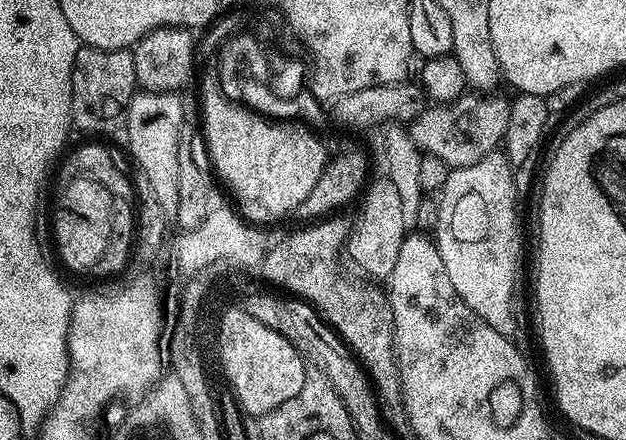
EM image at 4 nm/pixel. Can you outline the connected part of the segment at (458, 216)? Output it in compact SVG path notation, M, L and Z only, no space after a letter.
M499 151L469 167L450 170L437 197L439 222L433 227L449 283L453 283L459 298L489 327L508 335L514 334L515 329L511 300L515 297L515 276L519 273L519 217L515 214L515 177L511 173L513 167Z

